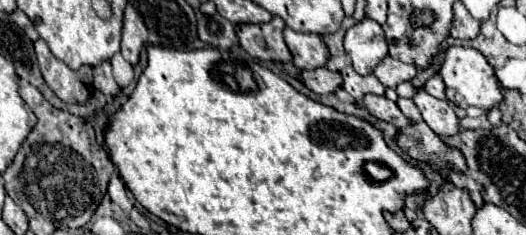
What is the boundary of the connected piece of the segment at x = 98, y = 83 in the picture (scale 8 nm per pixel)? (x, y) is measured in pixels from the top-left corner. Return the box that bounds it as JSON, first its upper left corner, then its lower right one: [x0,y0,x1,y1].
[94,61,118,95]

